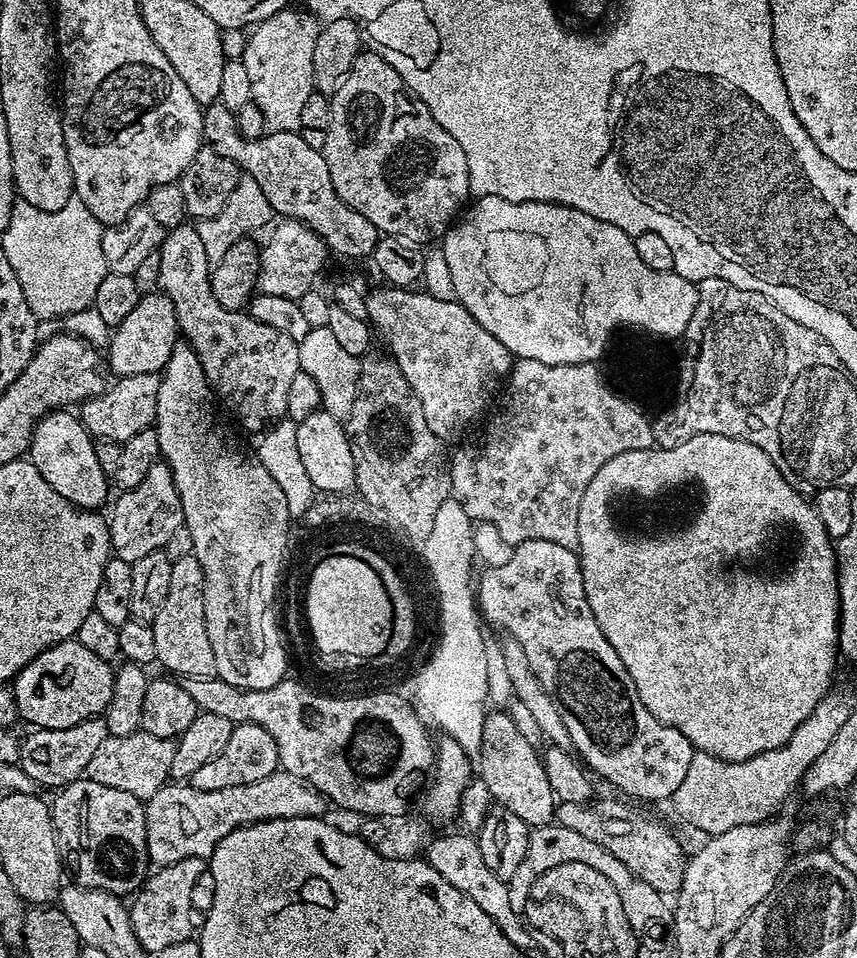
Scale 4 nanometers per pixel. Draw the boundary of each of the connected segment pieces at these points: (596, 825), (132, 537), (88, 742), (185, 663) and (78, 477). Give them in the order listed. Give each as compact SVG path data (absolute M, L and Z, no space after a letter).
M593 799L586 804L566 802L555 809L555 823L561 824L566 830L574 830L574 834L582 834L582 838L590 838L602 850L614 854L630 874L634 874L646 886L661 894L679 893L684 881L686 852L680 840L658 820L651 820L632 808L627 808L620 800Z
M157 462L150 466L150 474L130 490L117 495L116 505L108 521L108 543L115 559L132 565L146 554L167 549L170 537L184 527L184 511L178 496L178 486L174 484L172 472L167 464Z
M102 718L83 720L74 726L65 728L38 728L29 731L29 736L23 737L20 745L20 768L38 786L46 784L51 790L59 790L66 784L73 784L74 781L84 776L86 765L102 746L102 742L108 737L106 722Z
M195 556L172 561L170 590L166 593L166 602L162 602L162 610L158 610L158 618L152 620L151 626L154 630L156 664L168 671L165 673L177 677L216 676L214 646L210 646L210 634L206 634L204 571Z
M68 410L45 413L32 432L32 444L27 455L38 474L42 474L42 478L46 478L46 482L50 482L50 486L54 486L58 494L62 494L77 508L96 510L108 496L110 476L98 463L96 440L86 431L79 415L72 413L71 416L70 413Z

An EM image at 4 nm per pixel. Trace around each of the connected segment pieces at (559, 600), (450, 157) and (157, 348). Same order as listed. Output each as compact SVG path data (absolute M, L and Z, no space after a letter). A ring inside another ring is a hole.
M541 540L522 542L515 545L511 552L509 560L490 569L481 580L479 577L478 607L481 617L487 623L489 620L505 628L511 639L518 641L522 650L526 650L526 658L530 658L530 666L538 682L542 682L546 694L554 698L562 714L562 722L566 722L566 730L570 730L575 755L597 777L600 775L614 787L621 788L625 797L671 801L678 786L682 786L682 778L686 778L686 770L690 770L693 746L686 734L674 730L674 726L658 722L654 714L642 706L642 698L638 698L638 690L626 666L622 666L622 658L618 658L614 646L606 642L606 634L602 634L598 626L594 610L590 610L590 602L586 602L579 555L566 546L558 546L558 542Z
M361 51L360 57L354 62L348 75L344 77L340 88L330 99L332 101L330 134L326 138L322 151L326 158L326 166L330 166L330 182L334 182L334 190L338 194L338 198L342 198L342 202L346 202L358 214L362 214L362 218L374 222L377 230L385 236L400 236L403 240L421 246L431 245L431 240L439 241L444 233L452 227L470 200L468 191L470 174L466 166L466 154L462 154L462 146L459 142L449 132L442 130L442 126L438 126L438 122L434 122L434 114L430 114L428 107L420 99L413 96L412 91L406 86L406 82L402 82L398 70L394 70L394 66L390 66L390 62L386 62L377 52Z
M159 290L145 292L140 301L122 318L120 324L115 325L112 341L108 344L108 356L106 352L106 364L116 371L117 377L137 376L138 374L159 374L164 371L166 362L170 362L170 354L178 343L178 329L176 326L176 311L170 302L170 298Z

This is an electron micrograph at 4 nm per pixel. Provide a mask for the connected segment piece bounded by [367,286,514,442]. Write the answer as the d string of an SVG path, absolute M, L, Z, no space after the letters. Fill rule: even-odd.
M383 287L367 293L371 327L378 333L379 339L381 336L388 343L387 351L402 374L406 374L406 382L410 382L410 386L419 394L430 430L434 430L434 434L442 441L456 440L487 410L492 395L499 388L501 391L508 373L512 371L514 357L459 302L442 301L424 290Z

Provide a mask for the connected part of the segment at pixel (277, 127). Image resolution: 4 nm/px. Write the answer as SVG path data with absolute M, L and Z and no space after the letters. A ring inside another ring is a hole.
M289 6L251 29L252 37L244 48L242 59L250 73L252 103L273 132L300 131L302 106L314 90L314 42L321 27L321 21L313 13L299 12L295 6Z

